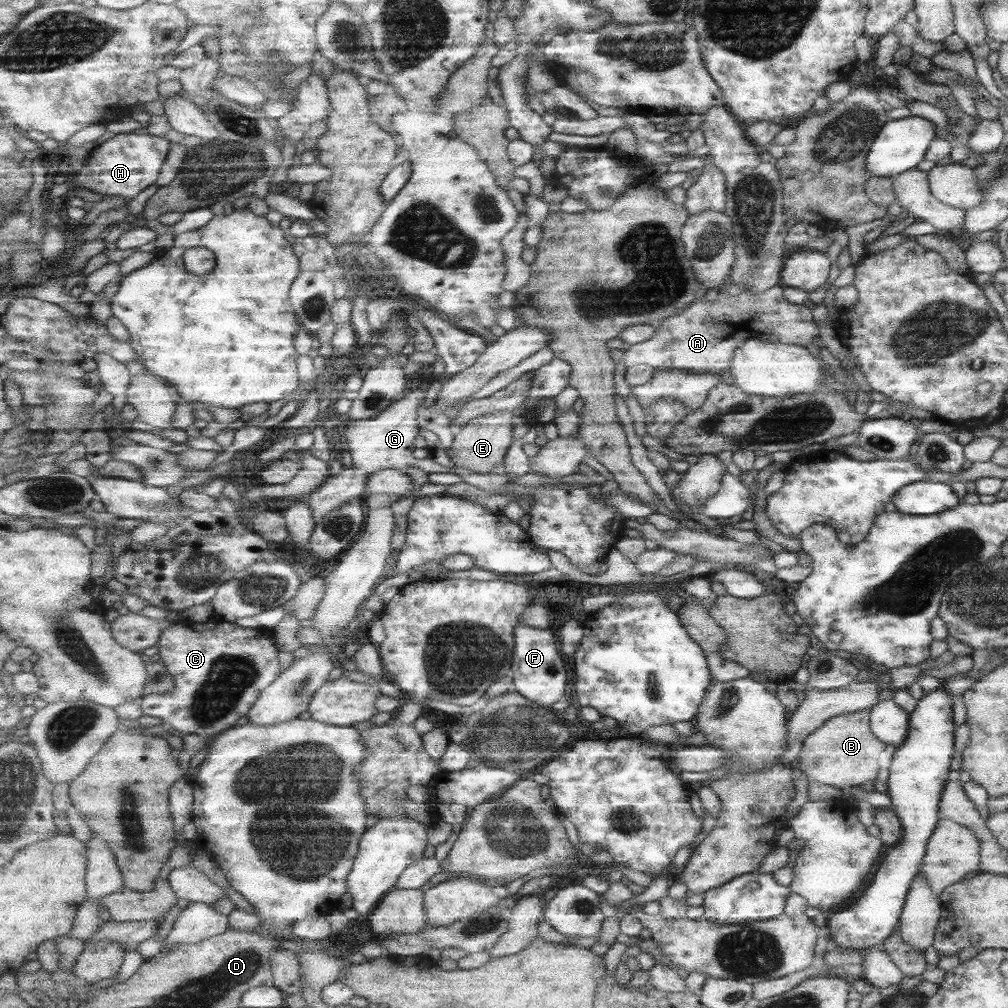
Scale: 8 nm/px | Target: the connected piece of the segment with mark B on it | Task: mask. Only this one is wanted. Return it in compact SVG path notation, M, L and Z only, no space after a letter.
M868 709L837 715L828 718L805 739L799 768L811 781L848 790L851 786L874 781L879 770L877 756L884 746L884 742L870 731Z

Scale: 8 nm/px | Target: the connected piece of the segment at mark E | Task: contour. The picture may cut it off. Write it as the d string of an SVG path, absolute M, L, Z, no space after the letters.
M493 412L469 420L465 426L455 431L455 438L446 454L455 467L467 469L477 474L495 473L506 459L510 447L514 444L513 431L517 419L511 412Z

